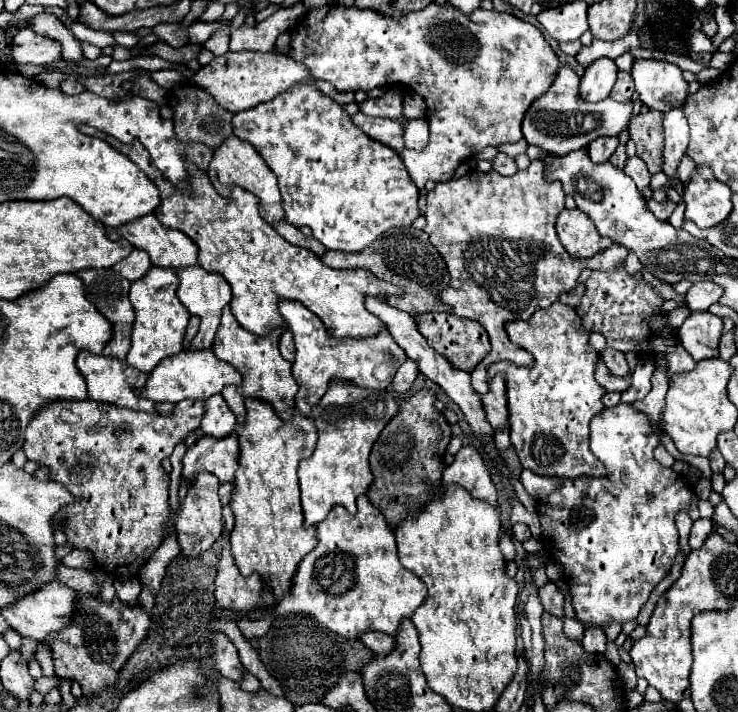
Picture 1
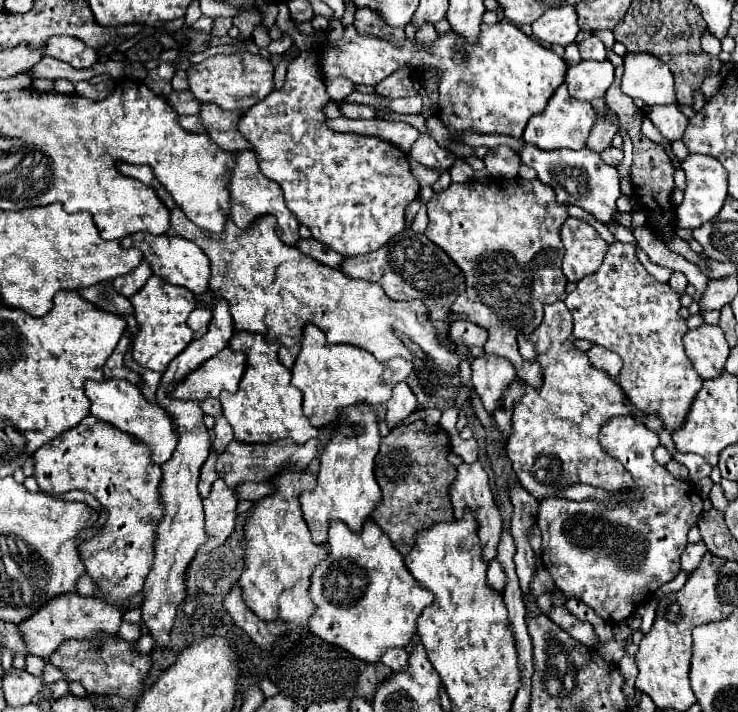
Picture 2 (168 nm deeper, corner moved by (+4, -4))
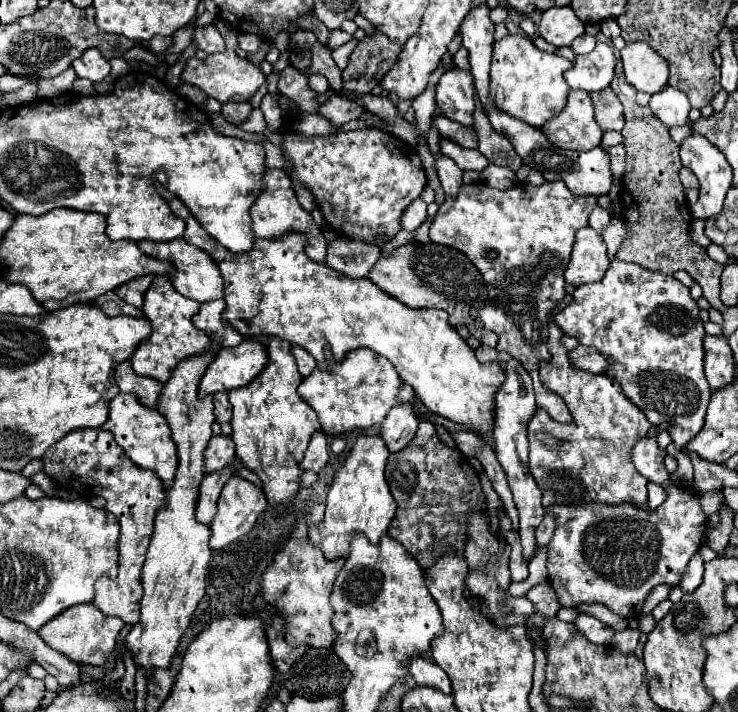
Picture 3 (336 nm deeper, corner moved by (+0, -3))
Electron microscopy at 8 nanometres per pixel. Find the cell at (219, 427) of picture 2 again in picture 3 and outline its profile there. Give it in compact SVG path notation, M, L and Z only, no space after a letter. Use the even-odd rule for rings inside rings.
M217 435L217 437L211 437L207 449L205 449L205 475L207 473L213 473L217 469L225 469L233 457L235 457L235 443L231 437L225 437L225 435Z

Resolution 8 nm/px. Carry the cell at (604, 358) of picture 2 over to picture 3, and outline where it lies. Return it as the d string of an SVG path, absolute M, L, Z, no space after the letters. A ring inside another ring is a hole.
M577 345L573 351L569 351L569 357L571 357L571 365L579 371L603 373L609 365L607 357L597 353L593 347L585 347L585 345Z

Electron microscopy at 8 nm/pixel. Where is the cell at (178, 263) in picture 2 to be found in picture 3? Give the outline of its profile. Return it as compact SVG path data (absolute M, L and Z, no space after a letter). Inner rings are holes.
M183 237L173 239L169 243L153 243L153 249L149 251L149 255L157 257L157 259L165 259L175 267L175 273L171 275L171 283L181 295L195 299L199 303L223 297L223 279L221 279L221 273L219 273L215 261L211 257L205 257L205 253L201 249L189 245Z

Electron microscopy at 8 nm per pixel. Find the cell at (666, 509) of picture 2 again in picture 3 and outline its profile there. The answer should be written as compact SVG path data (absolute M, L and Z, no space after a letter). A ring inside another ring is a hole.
M645 437L633 447L633 463L641 475L645 475L649 481L663 485L667 489L667 499L659 509L645 511L635 505L555 505L547 511L557 517L557 529L553 533L553 539L547 547L547 569L549 569L549 581L557 593L557 599L563 607L577 607L581 603L603 603L613 613L621 617L635 617L641 613L641 607L645 603L645 597L649 591L661 583L665 585L679 585L681 575L691 561L691 557L699 551L703 545L705 535L705 521L707 515L701 511L699 497L689 493L687 489L681 489L677 485L669 485L669 473L663 465L665 451L657 447L655 437Z

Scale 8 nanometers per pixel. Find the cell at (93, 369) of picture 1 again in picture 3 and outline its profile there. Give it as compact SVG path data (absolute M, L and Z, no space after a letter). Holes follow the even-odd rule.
M119 393L111 403L109 403L109 419L101 429L107 429L113 433L115 443L127 453L127 457L139 465L141 469L155 471L155 475L163 481L165 489L169 489L175 481L175 471L177 471L177 447L171 439L171 429L165 421L165 417L155 411L155 409L145 409L139 401L135 401L133 395L129 393Z

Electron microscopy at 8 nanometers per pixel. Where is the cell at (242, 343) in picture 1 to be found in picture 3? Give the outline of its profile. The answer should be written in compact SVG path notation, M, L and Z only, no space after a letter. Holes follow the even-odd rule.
M271 337L267 349L269 363L261 371L261 375L257 375L243 389L231 389L228 392L229 401L233 405L231 437L237 445L237 457L261 479L267 501L289 503L301 489L301 457L309 445L311 435L321 427L317 413L297 395L297 387L303 377L295 369L291 345L287 341Z

